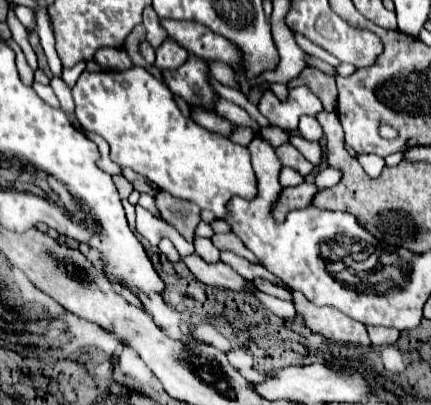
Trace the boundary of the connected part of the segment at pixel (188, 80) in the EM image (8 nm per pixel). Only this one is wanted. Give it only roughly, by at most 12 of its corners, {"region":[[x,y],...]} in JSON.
{"region":[[189,57],[163,71],[163,83],[187,103],[213,107],[207,61]]}

